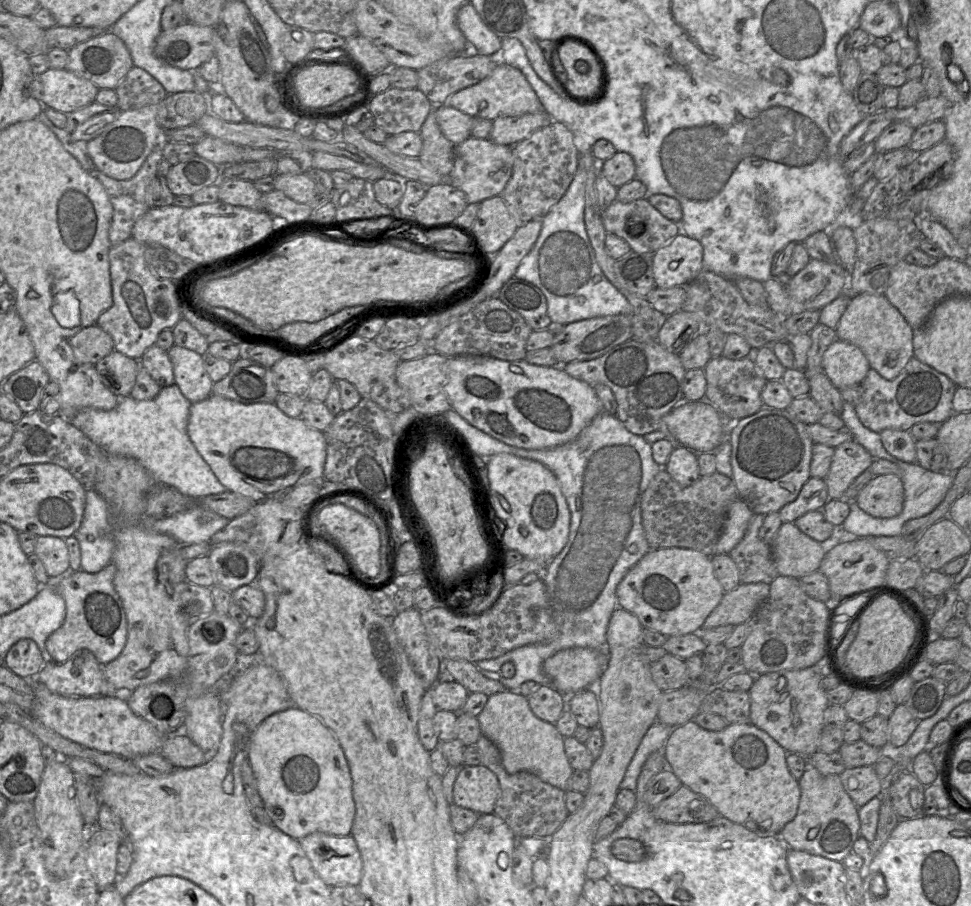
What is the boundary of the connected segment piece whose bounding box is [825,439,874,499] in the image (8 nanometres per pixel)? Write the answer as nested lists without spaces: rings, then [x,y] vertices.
[[[855,440],[835,447],[825,481],[829,499],[840,499],[850,484],[872,464],[874,458]]]

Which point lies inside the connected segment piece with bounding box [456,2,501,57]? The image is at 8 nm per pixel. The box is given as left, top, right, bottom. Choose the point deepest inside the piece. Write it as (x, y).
(481, 38)

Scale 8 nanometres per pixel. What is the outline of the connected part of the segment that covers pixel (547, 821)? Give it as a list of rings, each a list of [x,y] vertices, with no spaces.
[[[483,734],[476,745],[481,753],[482,765],[497,776],[500,784],[501,791],[494,813],[505,821],[517,838],[550,839],[570,814],[565,804],[566,792],[542,781],[529,772],[509,774],[503,767],[499,749]]]

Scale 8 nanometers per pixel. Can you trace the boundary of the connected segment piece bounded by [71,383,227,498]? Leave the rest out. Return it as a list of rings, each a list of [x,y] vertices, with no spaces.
[[[176,383],[162,387],[153,399],[136,400],[130,395],[118,397],[115,408],[79,410],[71,418],[71,423],[108,453],[138,460],[159,483],[175,488],[184,495],[201,498],[227,490],[187,433],[192,403]]]

